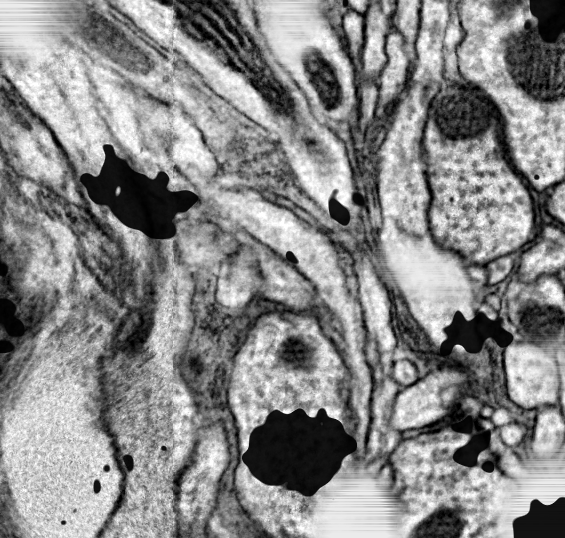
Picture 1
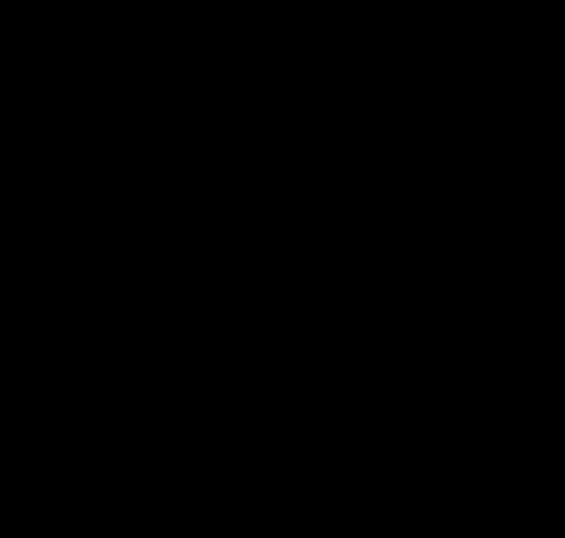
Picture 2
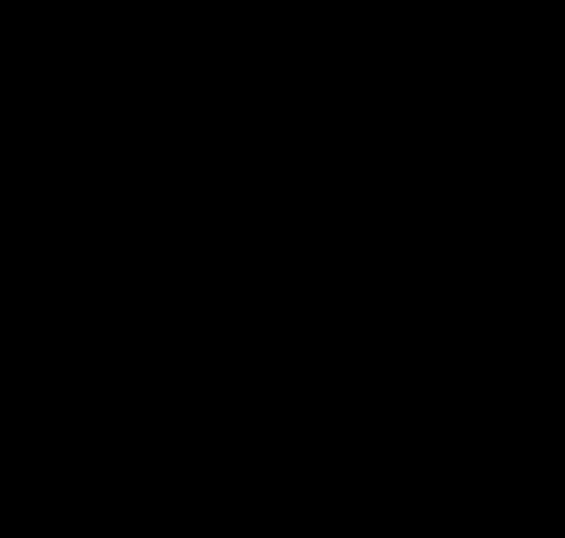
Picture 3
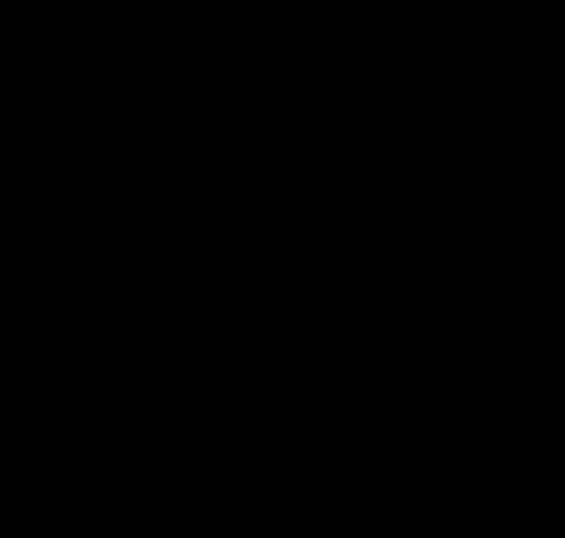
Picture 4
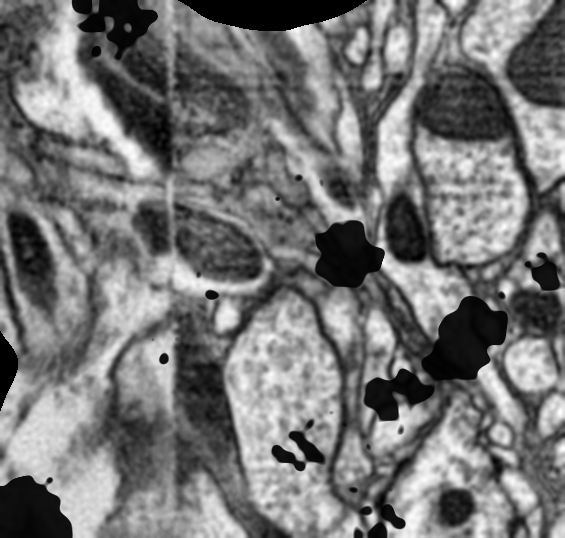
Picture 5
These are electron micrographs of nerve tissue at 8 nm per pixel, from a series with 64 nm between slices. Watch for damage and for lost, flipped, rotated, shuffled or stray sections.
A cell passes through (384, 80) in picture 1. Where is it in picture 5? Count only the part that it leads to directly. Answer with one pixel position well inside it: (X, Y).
(399, 42)

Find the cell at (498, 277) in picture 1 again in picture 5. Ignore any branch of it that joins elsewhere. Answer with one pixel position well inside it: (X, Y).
(492, 271)

